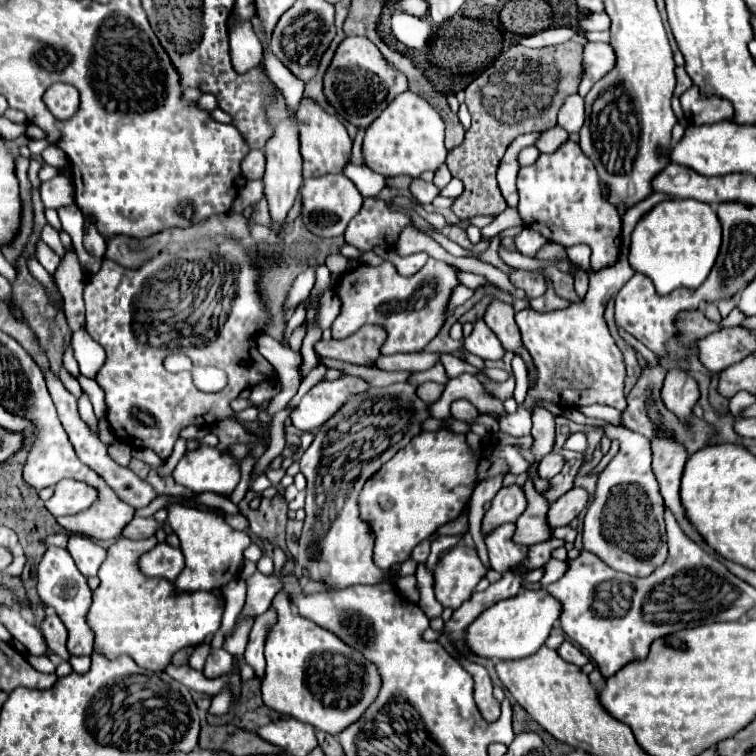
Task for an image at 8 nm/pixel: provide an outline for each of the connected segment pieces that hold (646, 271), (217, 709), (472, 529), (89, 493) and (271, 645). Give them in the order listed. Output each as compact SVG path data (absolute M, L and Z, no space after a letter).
M696 199L662 201L636 223L630 235L628 263L636 273L650 277L660 295L668 295L678 287L696 289L706 281L716 261L720 239L720 221L708 203Z
M224 691L224 693L220 693L220 695L216 695L216 697L212 699L212 705L210 705L208 713L220 717L220 715L228 713L228 709L230 709L230 693Z
M503 476L488 477L480 482L469 502L469 532L474 540L477 554L487 570L491 569L487 548L481 534L481 522L485 514L484 504L490 502L503 485Z
M64 479L54 487L54 495L50 501L46 501L46 507L54 517L76 515L84 509L90 509L96 497L98 497L98 489L92 489L92 485L84 481Z
M278 593L272 605L278 613L278 623L270 629L266 639L262 699L270 709L336 737L372 705L372 699L376 699L380 691L382 677L376 665L364 659L360 651L344 645L340 637L324 627L292 613L290 599L284 597L284 593Z

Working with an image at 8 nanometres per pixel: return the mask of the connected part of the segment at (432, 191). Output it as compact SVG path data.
M414 179L412 185L410 185L410 193L420 205L426 205L426 203L432 203L432 199L438 195L438 187L434 183L426 183L422 179Z

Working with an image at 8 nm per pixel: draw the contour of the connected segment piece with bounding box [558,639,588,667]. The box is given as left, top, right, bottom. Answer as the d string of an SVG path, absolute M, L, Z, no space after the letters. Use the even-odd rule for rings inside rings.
M568 639L560 645L558 653L560 653L560 657L562 657L564 661L574 663L574 665L578 665L578 667L582 667L582 665L588 663L588 657L586 657L586 655L584 655L584 653L574 645L574 643L570 643Z

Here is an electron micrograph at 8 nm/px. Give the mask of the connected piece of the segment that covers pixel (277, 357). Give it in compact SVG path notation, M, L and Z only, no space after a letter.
M260 335L260 355L274 365L278 373L278 381L282 383L282 393L278 393L268 405L268 415L274 417L296 395L296 389L302 381L302 373L300 373L302 357L300 353L294 353L290 347L284 347L280 341L272 339L270 335Z

